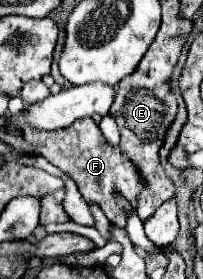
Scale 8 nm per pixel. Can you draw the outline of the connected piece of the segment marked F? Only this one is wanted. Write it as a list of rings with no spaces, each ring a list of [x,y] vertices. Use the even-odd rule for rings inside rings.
[[[81,119],[77,121],[77,125],[71,125],[61,133],[29,133],[29,129],[25,129],[25,141],[37,147],[37,155],[45,157],[51,165],[59,167],[65,175],[69,175],[75,181],[83,199],[87,203],[99,205],[105,217],[115,227],[123,229],[127,225],[129,211],[117,203],[115,195],[127,199],[131,203],[131,209],[137,211],[137,195],[143,191],[145,181],[135,163],[129,157],[123,157],[119,147],[107,143],[93,119]]]

